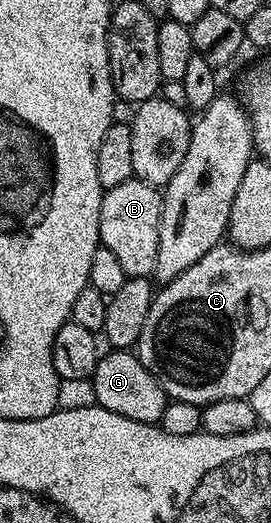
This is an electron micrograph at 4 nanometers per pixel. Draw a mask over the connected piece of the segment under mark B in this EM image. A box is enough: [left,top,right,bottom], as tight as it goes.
[98,178,162,278]

